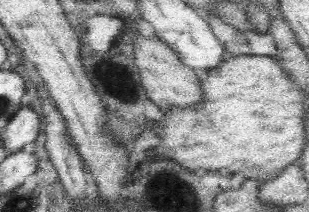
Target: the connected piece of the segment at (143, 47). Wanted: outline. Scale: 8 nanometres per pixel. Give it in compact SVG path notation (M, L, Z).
M134 36L133 64L139 82L147 99L152 101L160 111L170 108L185 108L201 102L200 74L186 67L174 54L172 49L155 36Z

